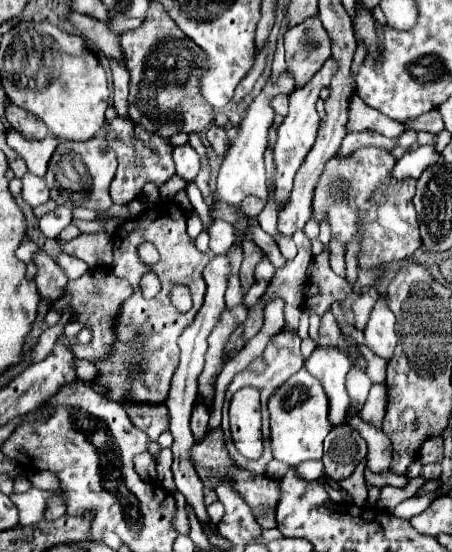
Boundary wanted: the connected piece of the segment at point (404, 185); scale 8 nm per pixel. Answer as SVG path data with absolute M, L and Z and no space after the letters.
M358 148L350 156L340 156L336 152L324 166L324 172L314 188L312 220L318 224L328 220L332 238L340 240L344 248L352 238L360 238L360 270L372 270L386 262L398 262L412 256L422 244L412 204L416 180L394 180L390 172L396 162L398 160L382 148Z

